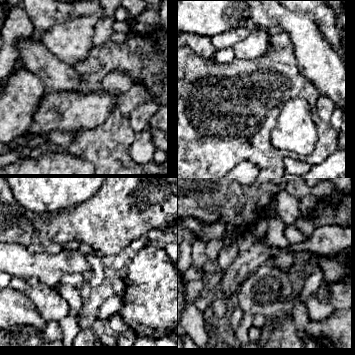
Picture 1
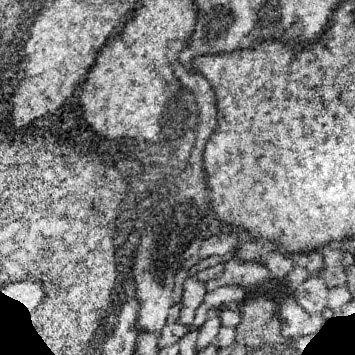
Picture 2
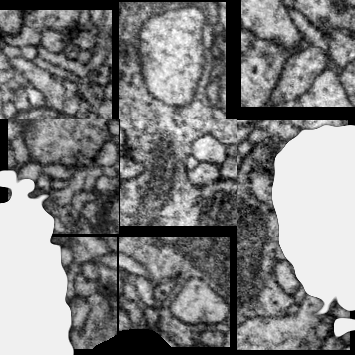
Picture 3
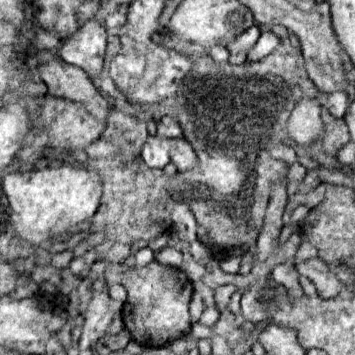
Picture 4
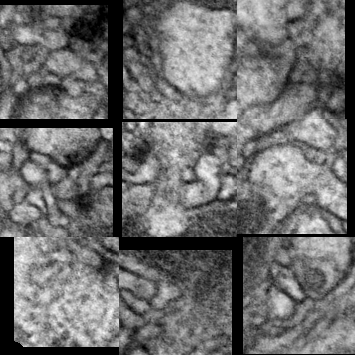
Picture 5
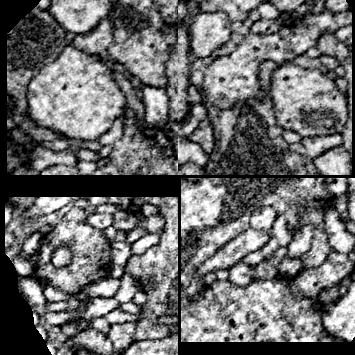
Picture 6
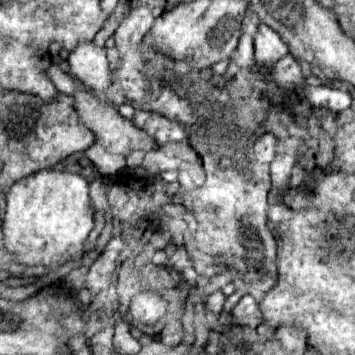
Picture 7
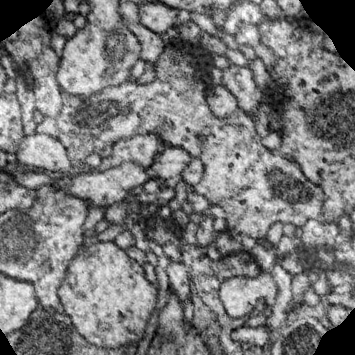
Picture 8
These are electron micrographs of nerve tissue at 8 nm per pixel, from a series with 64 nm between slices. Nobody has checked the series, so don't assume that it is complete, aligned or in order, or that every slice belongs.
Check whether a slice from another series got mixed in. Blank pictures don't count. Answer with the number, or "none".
2

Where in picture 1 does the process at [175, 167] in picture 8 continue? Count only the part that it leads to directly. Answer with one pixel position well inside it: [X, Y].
[142, 151]

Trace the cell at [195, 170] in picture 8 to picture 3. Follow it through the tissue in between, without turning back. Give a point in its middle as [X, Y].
[203, 174]

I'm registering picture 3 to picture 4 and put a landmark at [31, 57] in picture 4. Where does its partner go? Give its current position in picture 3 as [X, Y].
[326, 43]

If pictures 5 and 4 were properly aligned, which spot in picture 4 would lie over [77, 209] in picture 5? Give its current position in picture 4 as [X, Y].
[229, 260]

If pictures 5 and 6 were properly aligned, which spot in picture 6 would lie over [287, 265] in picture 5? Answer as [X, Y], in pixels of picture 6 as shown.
[304, 135]

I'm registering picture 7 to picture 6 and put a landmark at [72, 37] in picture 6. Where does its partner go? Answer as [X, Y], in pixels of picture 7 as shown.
[1, 178]

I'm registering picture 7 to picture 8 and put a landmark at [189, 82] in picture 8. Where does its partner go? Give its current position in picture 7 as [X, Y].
[249, 113]

